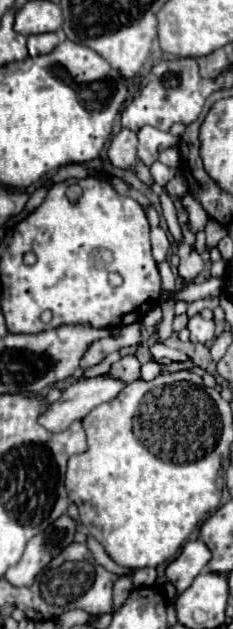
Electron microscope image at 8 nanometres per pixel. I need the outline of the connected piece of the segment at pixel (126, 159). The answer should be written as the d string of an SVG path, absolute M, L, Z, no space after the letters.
M123 128L119 134L115 134L109 144L107 156L113 166L133 170L133 173L146 185L154 184L149 167L137 160L137 134L135 132Z

